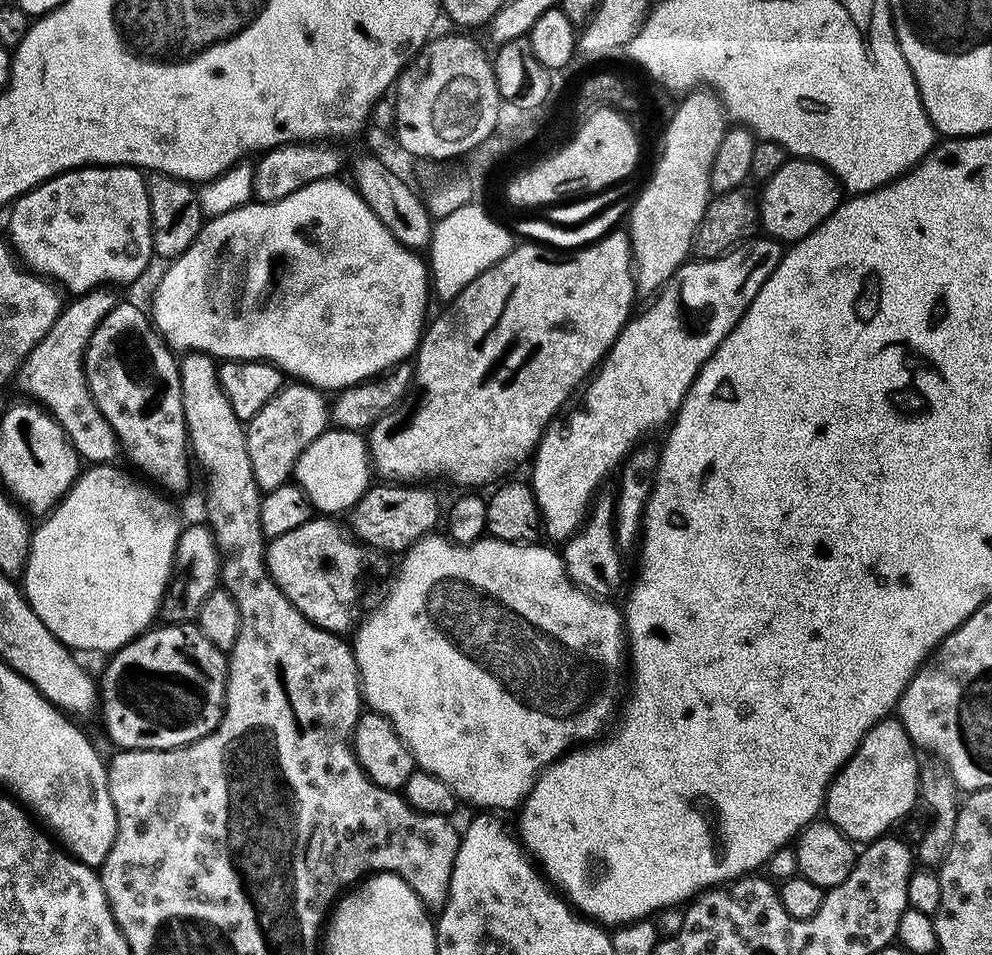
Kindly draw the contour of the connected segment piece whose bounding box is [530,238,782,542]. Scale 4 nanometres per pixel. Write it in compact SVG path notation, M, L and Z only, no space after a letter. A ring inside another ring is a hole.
M753 238L712 260L696 258L684 263L667 284L655 293L653 300L656 301L645 312L637 311L624 325L614 346L587 381L583 389L584 404L578 405L569 414L564 433L554 433L552 430L545 432L531 461L530 477L545 533L549 532L558 542L564 542L575 535L589 515L594 497L601 491L600 483L612 471L615 473L633 449L645 438L651 437L648 435L655 428L663 429L675 417L704 363L724 341L726 334L730 334L744 311L754 302L758 290L762 290L766 278L770 278L770 274L774 274L778 266L782 255L781 241L760 239Z

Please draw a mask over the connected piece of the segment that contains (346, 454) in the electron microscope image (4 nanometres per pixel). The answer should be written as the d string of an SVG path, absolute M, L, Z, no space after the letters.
M332 426L317 440L310 442L310 446L306 446L296 463L294 480L307 494L308 501L317 513L344 514L364 497L373 476L374 469L370 463L367 439L361 433Z

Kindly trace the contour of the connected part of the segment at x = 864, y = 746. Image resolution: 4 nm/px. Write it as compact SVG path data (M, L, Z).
M885 718L874 725L864 735L858 750L844 763L840 773L832 780L828 787L828 794L824 798L823 815L829 824L843 832L853 842L871 842L879 840L881 836L891 833L901 820L917 807L920 794L921 761L916 761L918 749L912 739L906 734L902 722L898 718Z

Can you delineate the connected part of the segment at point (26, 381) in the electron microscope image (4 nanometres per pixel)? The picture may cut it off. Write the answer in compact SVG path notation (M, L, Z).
M102 287L96 289L95 292L77 295L73 299L76 300L73 304L72 301L65 303L54 326L50 326L50 330L38 341L34 350L30 350L30 354L25 358L19 372L14 377L15 383L20 383L21 390L28 395L25 397L31 398L35 403L51 412L54 419L63 426L64 434L68 437L68 441L75 446L76 452L92 466L107 465L109 462L115 461L112 459L115 458L116 452L118 456L118 441L114 430L110 426L110 422L106 422L102 410L98 410L88 389L88 382L84 378L84 352L88 349L90 338L102 322L102 318L106 318L106 314L110 314L110 310L114 310L118 303L118 297L112 292L115 291Z

